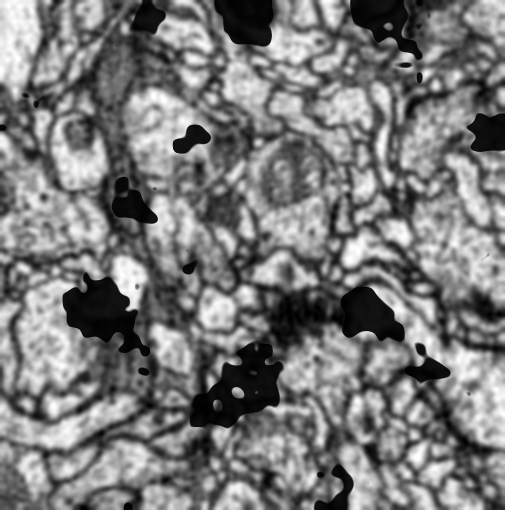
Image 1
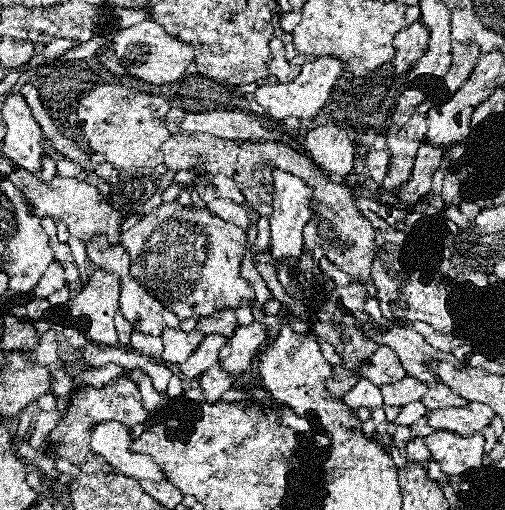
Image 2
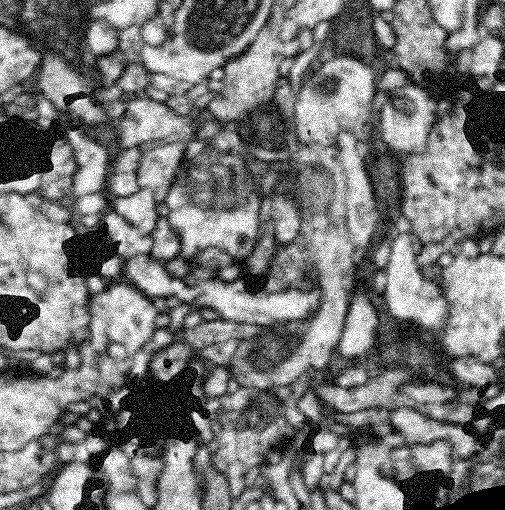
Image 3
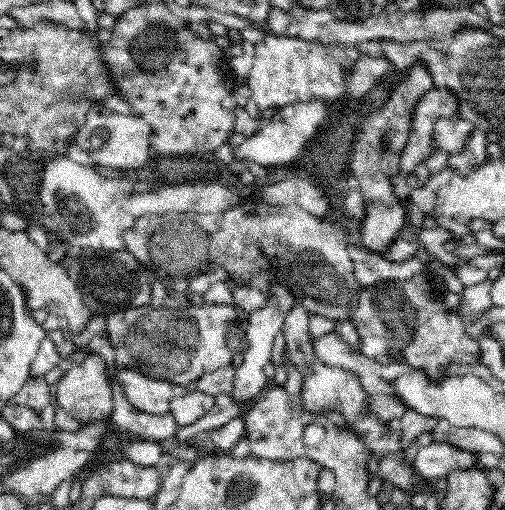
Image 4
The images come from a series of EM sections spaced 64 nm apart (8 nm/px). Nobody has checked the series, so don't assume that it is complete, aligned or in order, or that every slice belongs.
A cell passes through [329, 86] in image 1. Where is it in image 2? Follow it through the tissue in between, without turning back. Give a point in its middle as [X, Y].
[78, 249]

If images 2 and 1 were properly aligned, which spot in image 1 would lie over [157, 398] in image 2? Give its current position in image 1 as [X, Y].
[409, 186]

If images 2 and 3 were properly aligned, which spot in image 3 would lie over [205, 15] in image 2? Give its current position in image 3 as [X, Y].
[460, 157]

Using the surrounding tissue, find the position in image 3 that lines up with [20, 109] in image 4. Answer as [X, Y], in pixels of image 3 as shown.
[418, 28]

